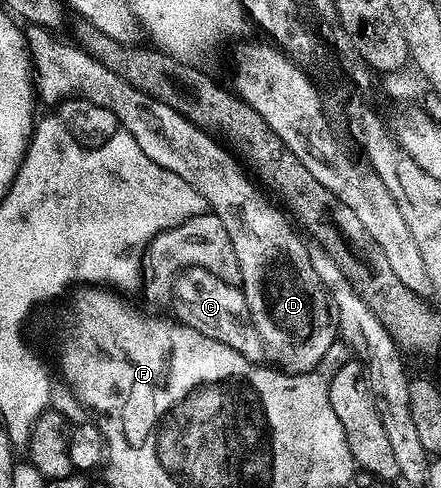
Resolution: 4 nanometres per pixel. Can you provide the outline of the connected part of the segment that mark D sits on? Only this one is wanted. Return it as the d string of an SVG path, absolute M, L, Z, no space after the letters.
M28 25L25 30L25 47L29 61L33 67L33 86L47 102L52 104L70 96L84 98L93 104L101 104L101 108L109 108L113 116L117 116L120 127L137 140L137 148L153 164L181 176L185 184L189 184L203 197L206 209L216 214L225 224L225 232L233 240L233 252L237 252L237 264L241 268L241 289L249 304L249 312L257 332L267 349L266 357L285 374L307 373L314 369L321 356L329 347L337 342L336 318L332 302L326 288L321 284L317 272L313 272L313 264L307 255L308 247L291 231L289 223L282 214L274 210L267 202L254 202L251 197L255 190L249 179L243 175L238 164L210 138L208 131L202 126L189 121L181 112L169 108L161 100L133 88L117 72L109 72L105 64L93 60L87 51L78 45L70 46L67 42L55 38L52 31L42 30L40 26Z

